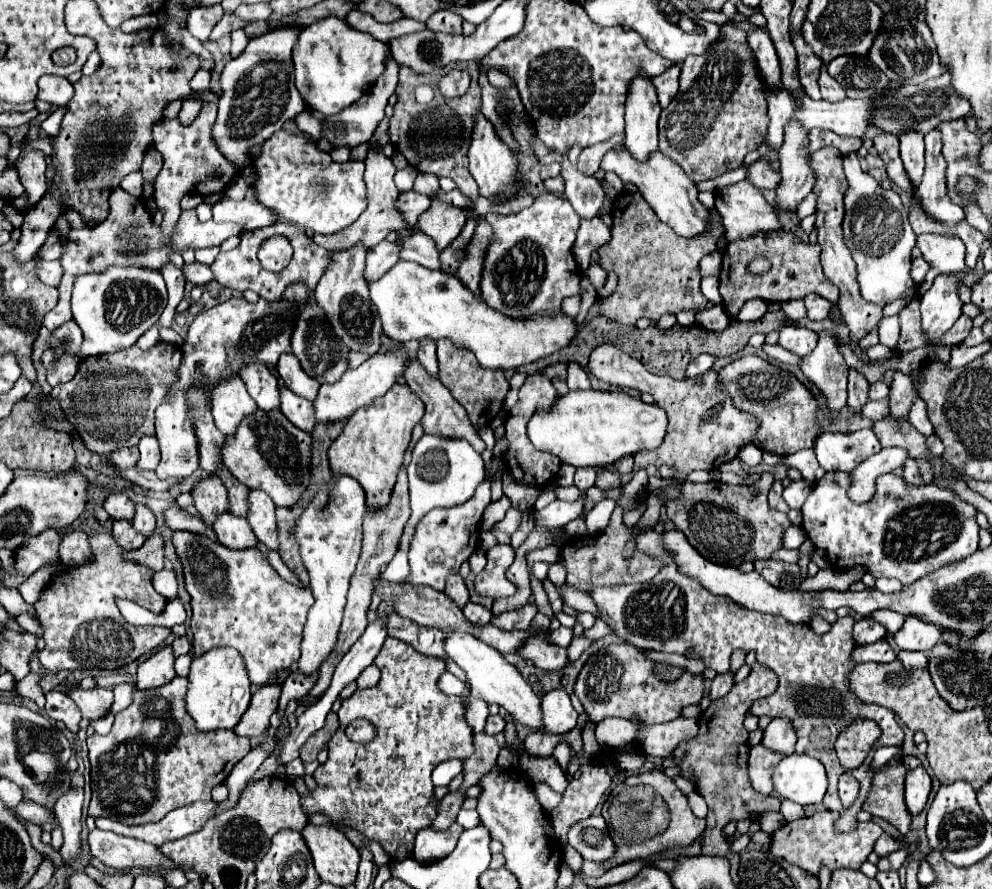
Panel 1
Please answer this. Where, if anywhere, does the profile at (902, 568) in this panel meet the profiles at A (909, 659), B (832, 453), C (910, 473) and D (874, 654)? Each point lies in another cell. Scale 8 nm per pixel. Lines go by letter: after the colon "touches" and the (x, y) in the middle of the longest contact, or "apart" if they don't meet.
A: apart
B: touches (837, 471)
C: touches (910, 485)
D: apart

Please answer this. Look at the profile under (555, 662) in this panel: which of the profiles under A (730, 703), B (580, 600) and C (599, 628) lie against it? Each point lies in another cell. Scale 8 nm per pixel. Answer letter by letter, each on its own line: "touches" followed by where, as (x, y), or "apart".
A: apart
B: apart
C: apart

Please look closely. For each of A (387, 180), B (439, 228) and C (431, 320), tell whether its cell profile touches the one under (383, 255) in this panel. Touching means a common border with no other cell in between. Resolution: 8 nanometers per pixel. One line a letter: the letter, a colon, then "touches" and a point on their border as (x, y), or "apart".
A: touches (376, 245)
B: apart
C: touches (383, 275)

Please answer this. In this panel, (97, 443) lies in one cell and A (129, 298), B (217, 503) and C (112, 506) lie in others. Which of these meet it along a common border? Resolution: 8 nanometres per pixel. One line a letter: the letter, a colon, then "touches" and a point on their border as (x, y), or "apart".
A: touches (108, 353)
B: apart
C: apart

